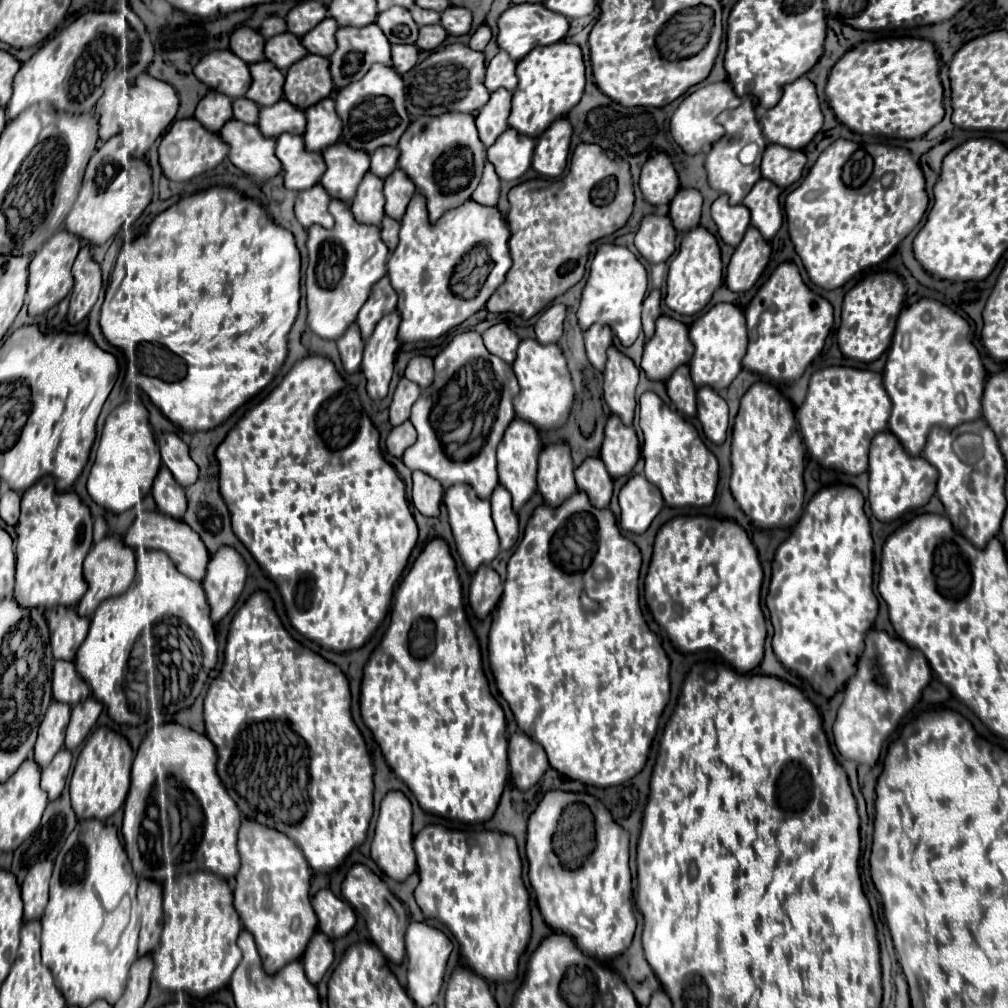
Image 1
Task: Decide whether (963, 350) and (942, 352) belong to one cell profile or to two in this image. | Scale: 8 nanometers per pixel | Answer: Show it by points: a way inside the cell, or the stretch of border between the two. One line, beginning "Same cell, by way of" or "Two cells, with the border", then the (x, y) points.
Same cell, by way of (953, 350)

